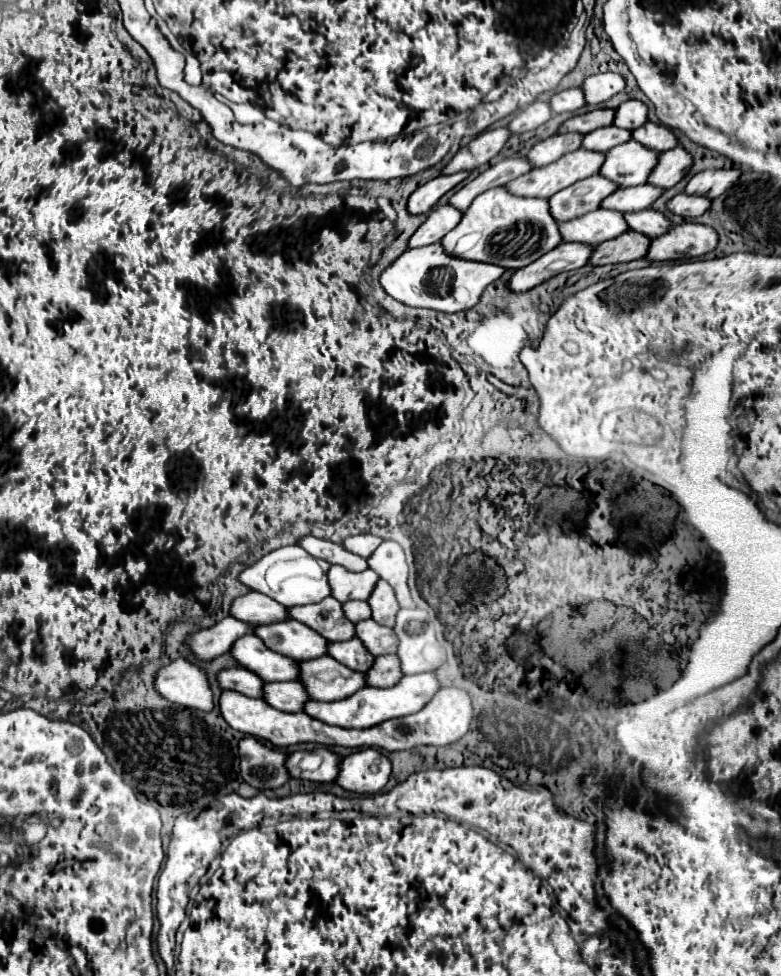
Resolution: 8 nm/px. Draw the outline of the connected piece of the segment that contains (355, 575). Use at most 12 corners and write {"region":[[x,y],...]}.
{"region":[[370,568],[328,572],[336,600],[368,600],[380,576]]}

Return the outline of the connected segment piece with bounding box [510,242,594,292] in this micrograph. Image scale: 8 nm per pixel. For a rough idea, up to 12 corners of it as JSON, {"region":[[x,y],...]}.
{"region":[[566,244],[516,270],[510,288],[534,288],[590,262],[592,244]]}

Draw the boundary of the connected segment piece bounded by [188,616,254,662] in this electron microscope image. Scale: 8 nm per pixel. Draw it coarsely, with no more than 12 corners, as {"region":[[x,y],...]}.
{"region":[[226,616],[188,638],[192,658],[208,662],[230,650],[250,624]]}

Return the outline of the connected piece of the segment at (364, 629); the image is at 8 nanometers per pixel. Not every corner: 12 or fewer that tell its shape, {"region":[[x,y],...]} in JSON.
{"region":[[374,620],[356,624],[356,636],[374,654],[394,654],[392,628]]}

